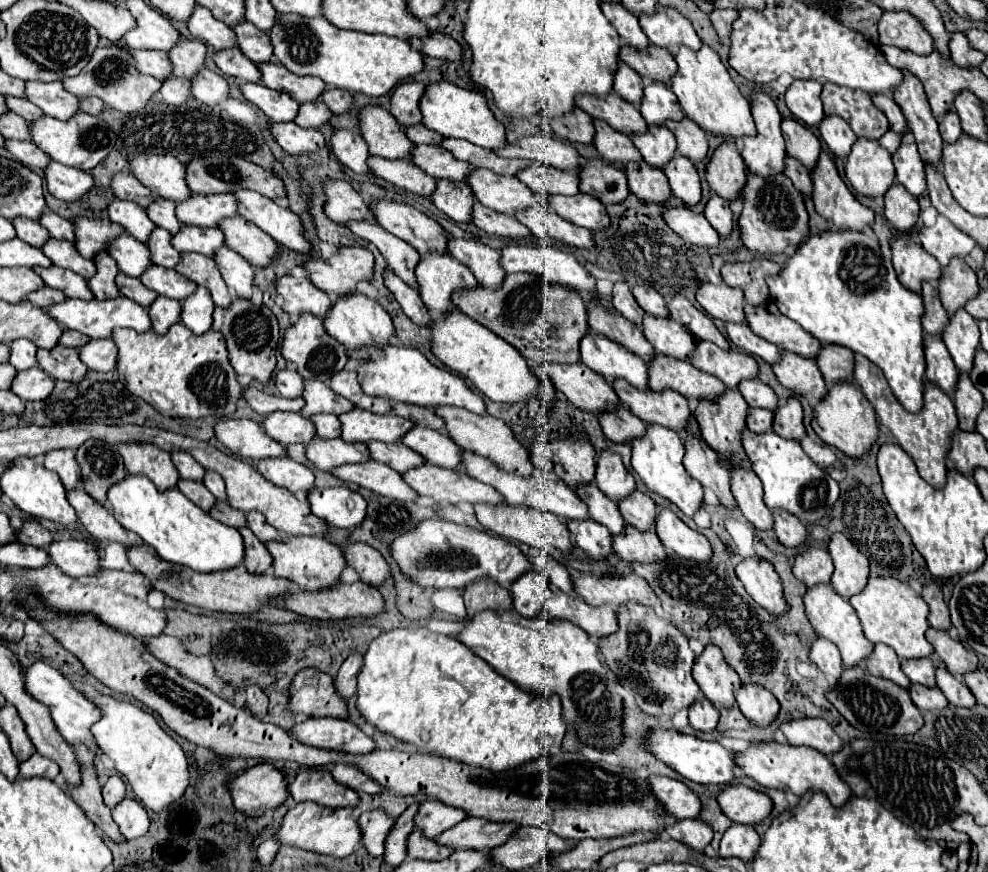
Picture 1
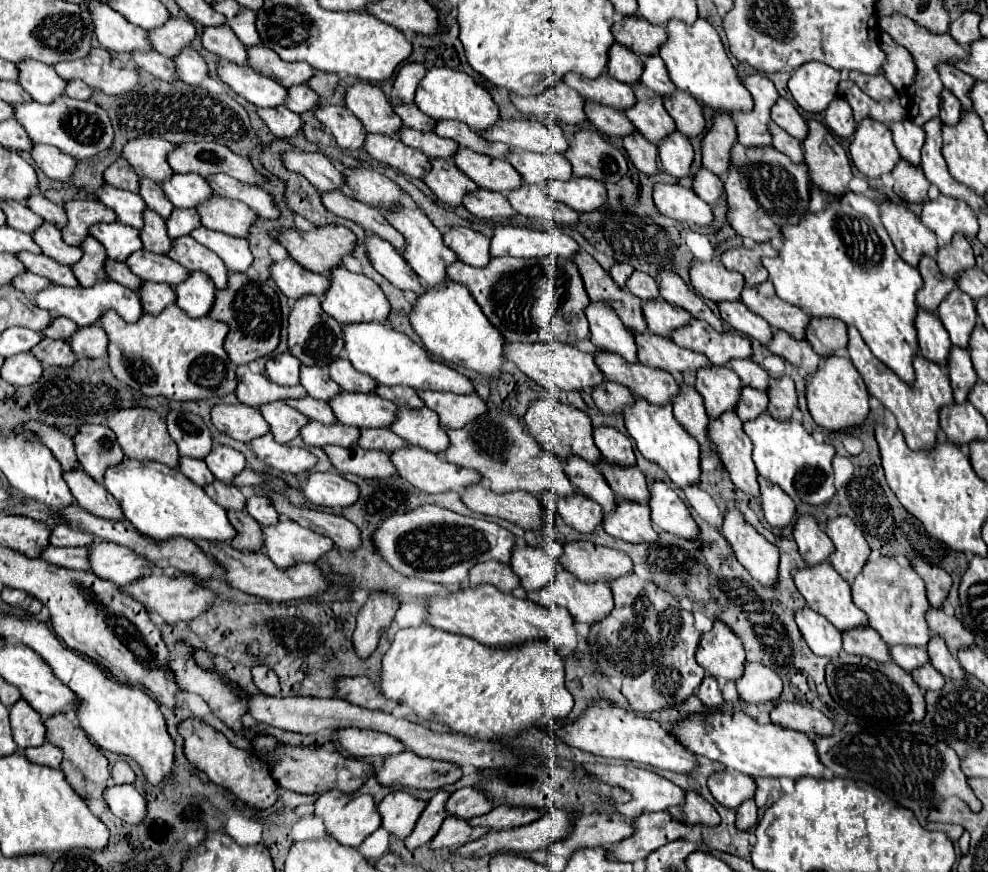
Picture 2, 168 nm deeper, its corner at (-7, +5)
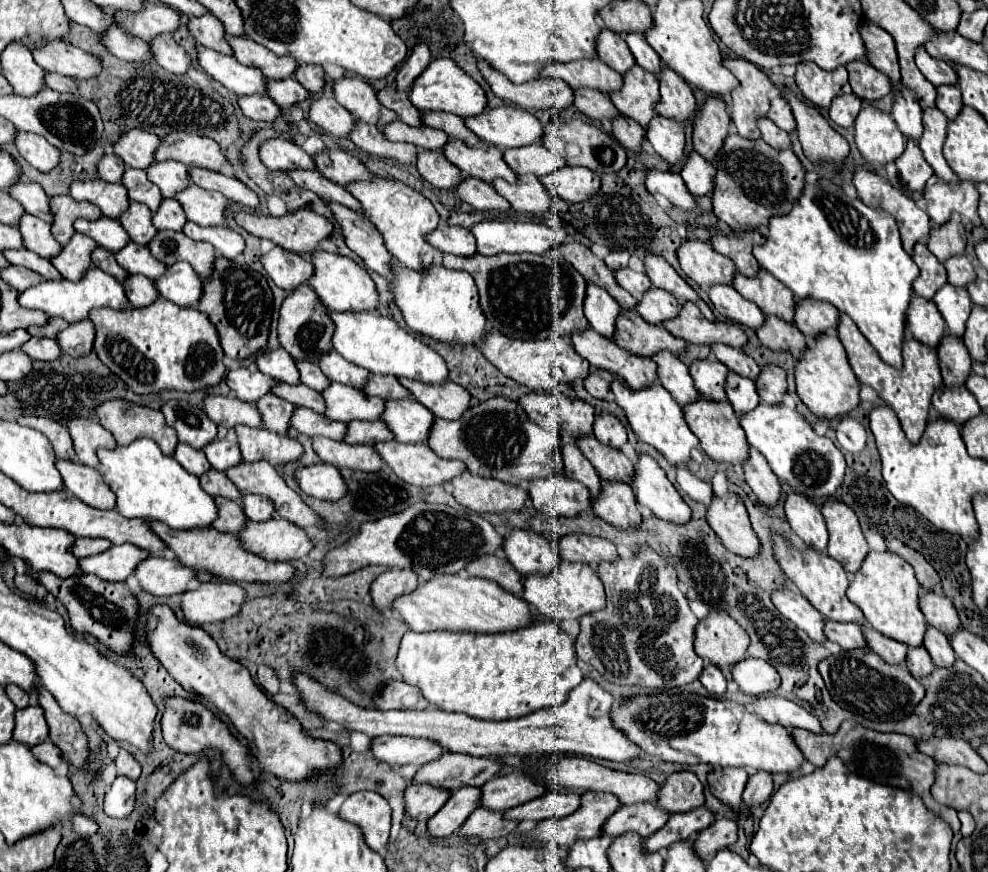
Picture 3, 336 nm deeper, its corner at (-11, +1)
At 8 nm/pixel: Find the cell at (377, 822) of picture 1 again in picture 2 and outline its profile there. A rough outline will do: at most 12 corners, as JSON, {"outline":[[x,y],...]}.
{"outline":[[406,790],[378,804],[382,828],[404,840],[426,802]]}

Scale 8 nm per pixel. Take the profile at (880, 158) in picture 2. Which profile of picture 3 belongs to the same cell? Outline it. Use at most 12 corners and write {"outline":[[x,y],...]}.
{"outline":[[864,104],[854,122],[856,146],[872,166],[904,152],[892,114]]}

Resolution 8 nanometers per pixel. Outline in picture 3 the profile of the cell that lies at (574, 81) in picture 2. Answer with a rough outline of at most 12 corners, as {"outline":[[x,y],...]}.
{"outline":[[598,58],[552,62],[540,76],[562,78],[570,88],[614,92],[622,76]]}

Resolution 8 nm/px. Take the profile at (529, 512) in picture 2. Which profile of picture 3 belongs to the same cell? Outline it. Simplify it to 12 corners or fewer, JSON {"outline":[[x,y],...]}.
{"outline":[[464,470],[452,496],[474,512],[522,510],[528,492]]}

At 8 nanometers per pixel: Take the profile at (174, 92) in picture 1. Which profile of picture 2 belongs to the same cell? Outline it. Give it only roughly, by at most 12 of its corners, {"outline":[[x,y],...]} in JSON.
{"outline":[[136,52],[138,68],[164,82],[178,80],[172,58],[158,52]]}

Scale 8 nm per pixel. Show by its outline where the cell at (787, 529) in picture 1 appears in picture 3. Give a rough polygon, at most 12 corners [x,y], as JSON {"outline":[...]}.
{"outline":[[752,450],[742,466],[746,484],[764,506],[780,498],[780,482]]}

